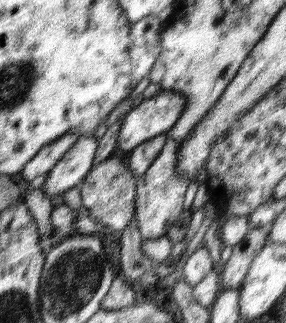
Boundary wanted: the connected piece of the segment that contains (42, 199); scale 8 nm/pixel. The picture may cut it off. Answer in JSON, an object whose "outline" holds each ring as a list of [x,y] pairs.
{"outline":[[[39,188],[36,190],[27,190],[23,196],[30,213],[34,217],[34,221],[39,226],[40,231],[40,246],[43,246],[45,253],[50,252],[53,249],[52,227],[50,226],[50,214],[52,209],[55,207],[52,203],[52,196],[47,196],[43,193],[43,190]]]}

